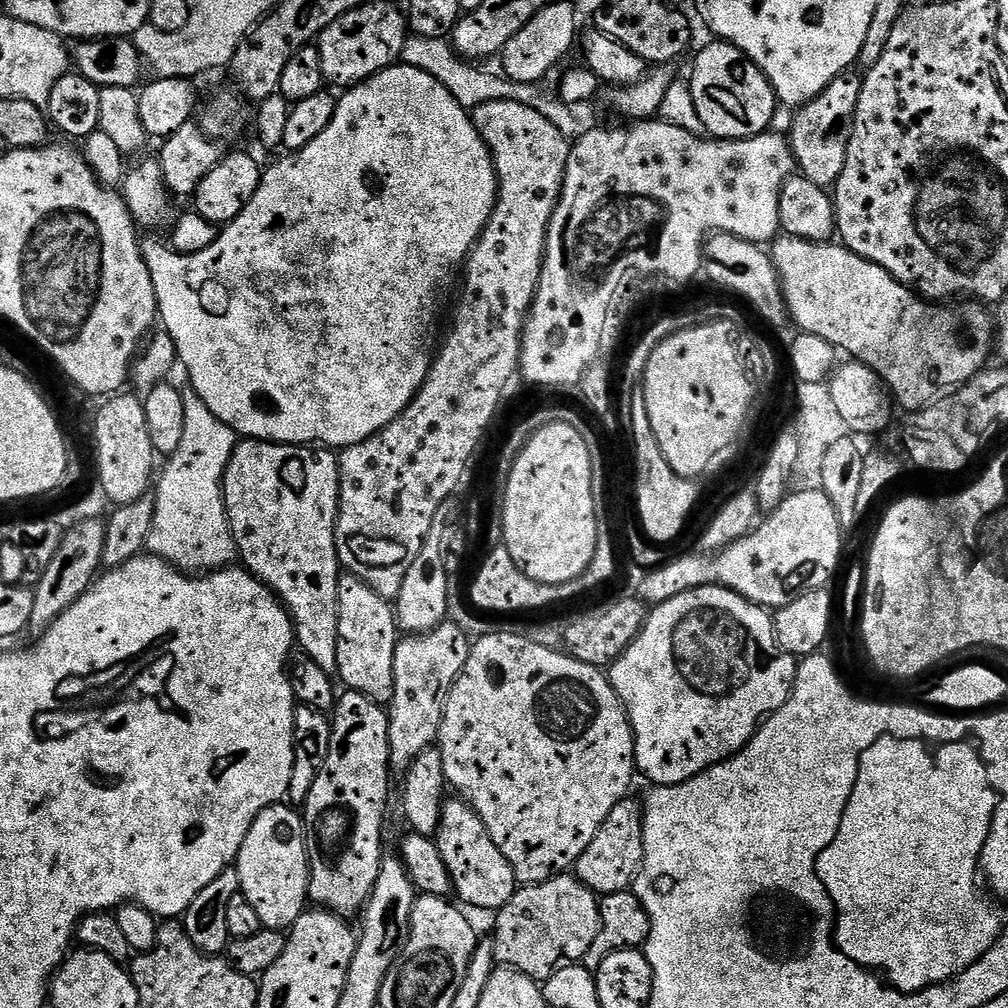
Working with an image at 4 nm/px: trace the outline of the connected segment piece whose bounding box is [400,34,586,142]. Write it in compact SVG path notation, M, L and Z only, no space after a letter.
M409 35L407 42L402 46L400 60L438 78L438 82L442 82L442 86L446 86L446 90L450 90L450 94L454 94L454 98L463 108L471 110L486 102L513 100L522 102L522 106L530 106L530 110L538 110L538 114L542 114L542 118L550 118L550 122L554 122L554 126L558 126L558 130L562 130L562 134L570 142L579 140L586 131L585 125L580 125L580 120L576 117L577 109L573 105L564 104L558 95L552 92L548 93L543 88L545 86L543 83L527 84L507 79L500 74L495 76L494 73L487 72L479 63L465 62L461 59L447 39Z

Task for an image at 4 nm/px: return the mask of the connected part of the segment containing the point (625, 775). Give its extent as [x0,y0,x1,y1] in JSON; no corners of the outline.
[438,631,637,885]

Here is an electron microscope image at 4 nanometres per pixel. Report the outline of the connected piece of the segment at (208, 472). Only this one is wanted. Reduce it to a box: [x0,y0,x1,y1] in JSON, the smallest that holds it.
[146,390,238,574]

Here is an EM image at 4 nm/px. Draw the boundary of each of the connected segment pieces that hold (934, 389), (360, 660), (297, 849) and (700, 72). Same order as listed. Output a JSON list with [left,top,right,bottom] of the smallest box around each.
[[770,235,994,410],[335,574,398,706],[234,802,309,929],[690,43,778,140]]

